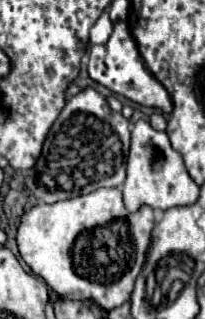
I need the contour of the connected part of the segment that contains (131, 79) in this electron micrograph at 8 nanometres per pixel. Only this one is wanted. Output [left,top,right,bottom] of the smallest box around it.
[89,22,173,114]

